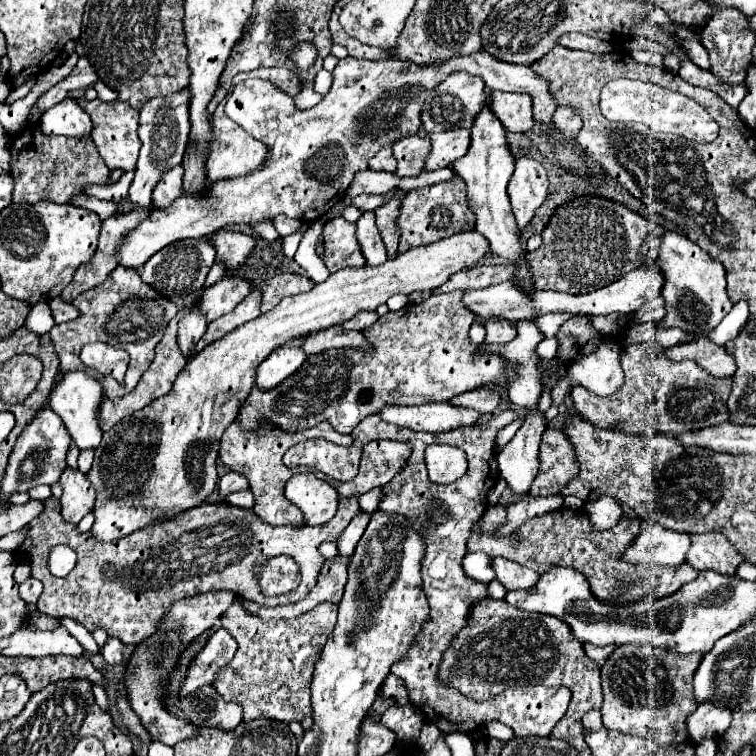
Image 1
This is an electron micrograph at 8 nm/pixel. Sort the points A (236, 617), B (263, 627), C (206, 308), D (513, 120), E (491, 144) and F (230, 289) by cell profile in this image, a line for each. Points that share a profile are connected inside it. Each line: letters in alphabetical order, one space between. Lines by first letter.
A B
C F
D
E

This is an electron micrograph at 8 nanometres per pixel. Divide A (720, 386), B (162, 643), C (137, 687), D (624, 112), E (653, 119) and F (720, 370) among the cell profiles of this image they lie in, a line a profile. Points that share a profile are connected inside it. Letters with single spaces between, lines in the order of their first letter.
A
B C
D E
F

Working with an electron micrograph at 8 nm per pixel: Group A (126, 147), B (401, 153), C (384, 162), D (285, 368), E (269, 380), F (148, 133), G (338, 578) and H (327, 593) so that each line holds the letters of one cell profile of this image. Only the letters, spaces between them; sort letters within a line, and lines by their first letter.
A
B
C
D E
F
G H

